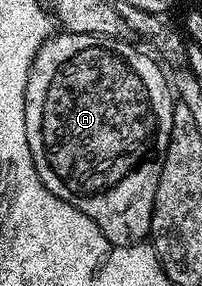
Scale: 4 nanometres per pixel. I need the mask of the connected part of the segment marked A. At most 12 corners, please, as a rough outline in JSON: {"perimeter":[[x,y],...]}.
{"perimeter":[[57,32],[26,83],[38,179],[112,245],[152,232],[174,93]]}

